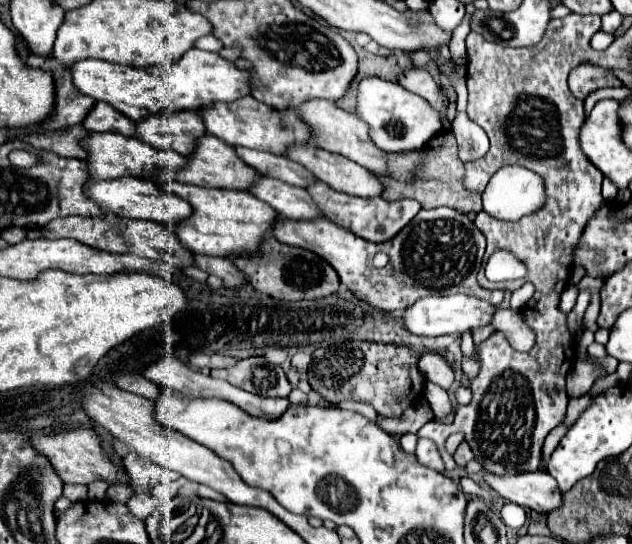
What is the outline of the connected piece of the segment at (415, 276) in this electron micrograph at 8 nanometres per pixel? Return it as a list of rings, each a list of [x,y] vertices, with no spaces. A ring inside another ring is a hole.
[[[453,208],[421,210],[393,238],[393,242],[385,242],[379,246],[347,232],[345,228],[325,218],[291,220],[279,216],[279,220],[271,226],[271,234],[283,244],[319,254],[337,270],[341,282],[351,290],[353,296],[379,310],[405,310],[415,300],[437,294],[469,294],[499,306],[505,294],[503,290],[485,290],[477,284],[477,272],[481,268],[485,252],[485,236],[465,214],[459,214]],[[377,250],[383,250],[391,256],[385,268],[373,266],[373,256]]]

